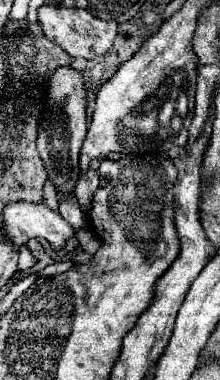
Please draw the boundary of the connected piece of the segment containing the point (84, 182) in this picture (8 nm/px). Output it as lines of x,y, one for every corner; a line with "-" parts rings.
88,169
80,179
78,179
78,185
76,185
76,199
78,199
78,205
82,211
88,211
90,205
92,205
92,197
94,197
94,191
98,189
98,171
96,169

